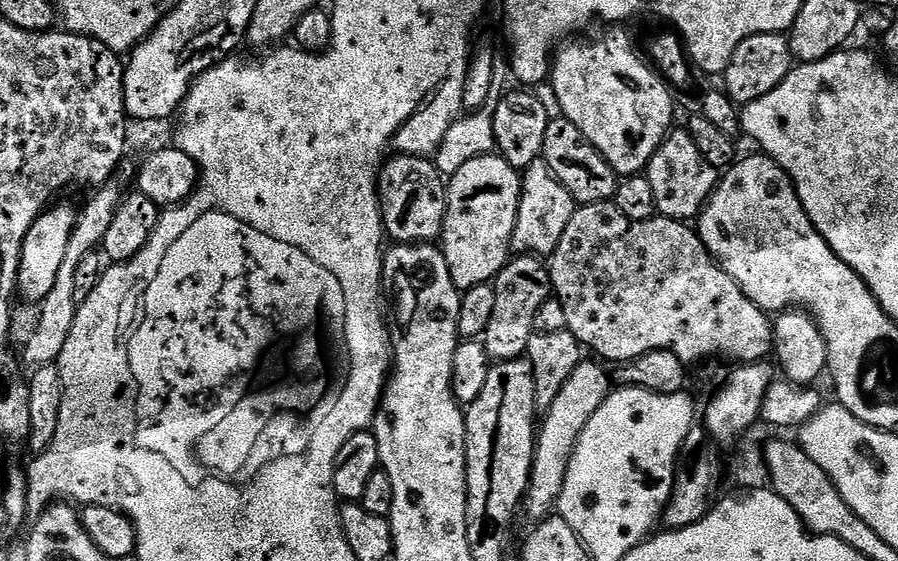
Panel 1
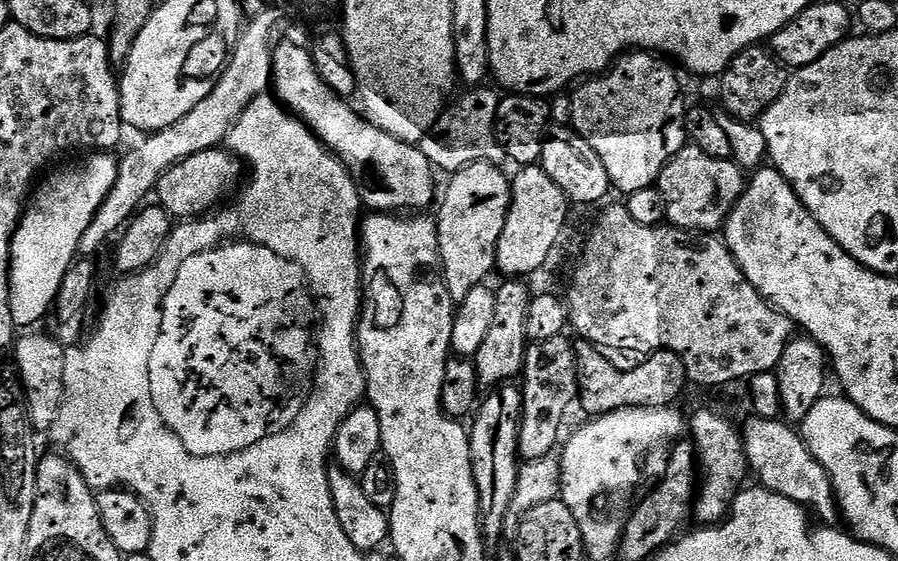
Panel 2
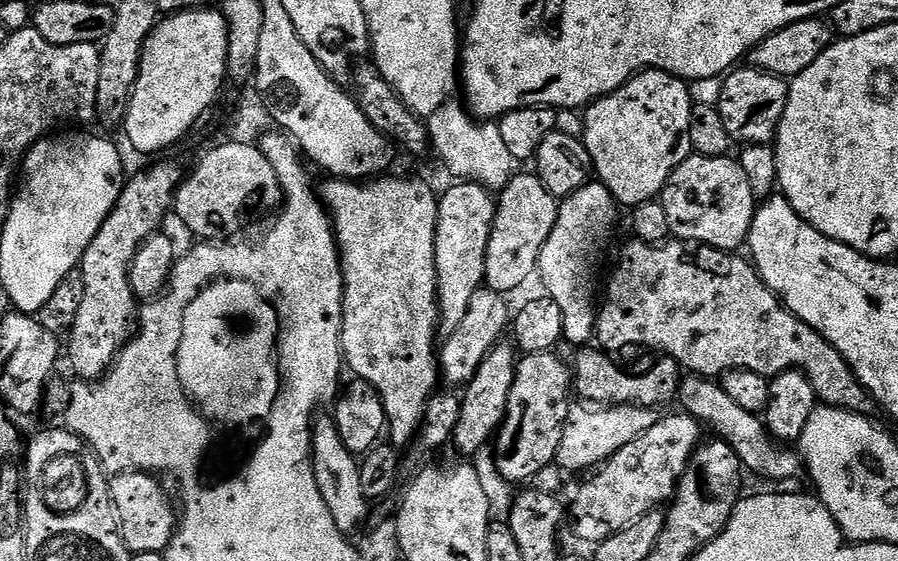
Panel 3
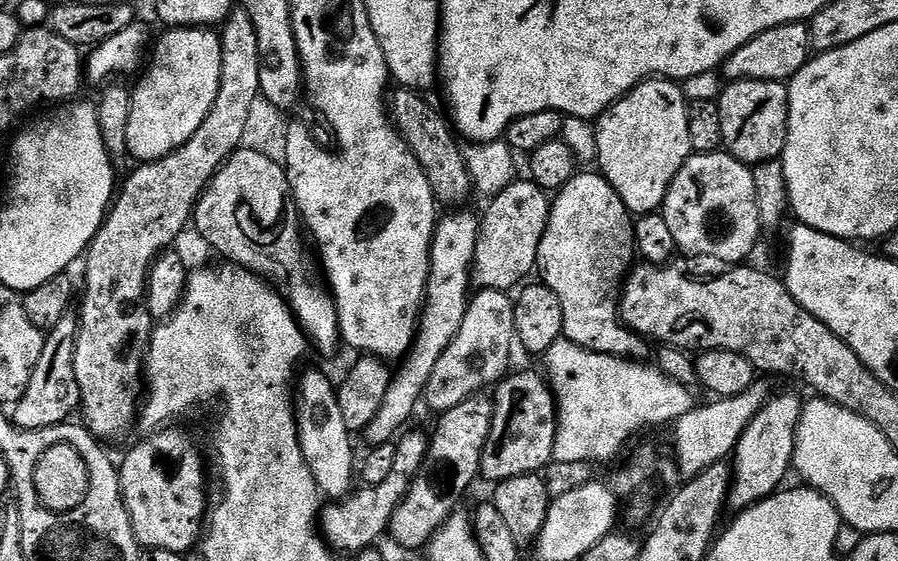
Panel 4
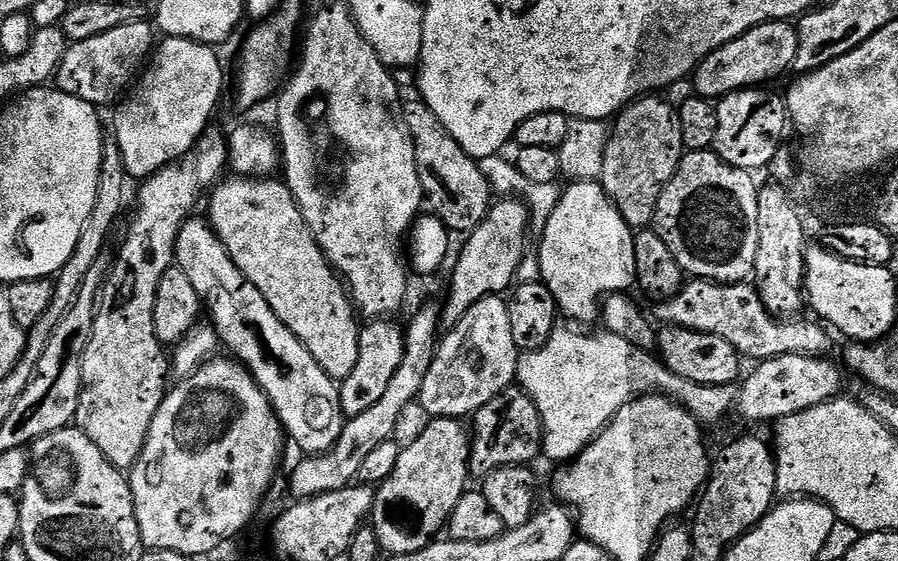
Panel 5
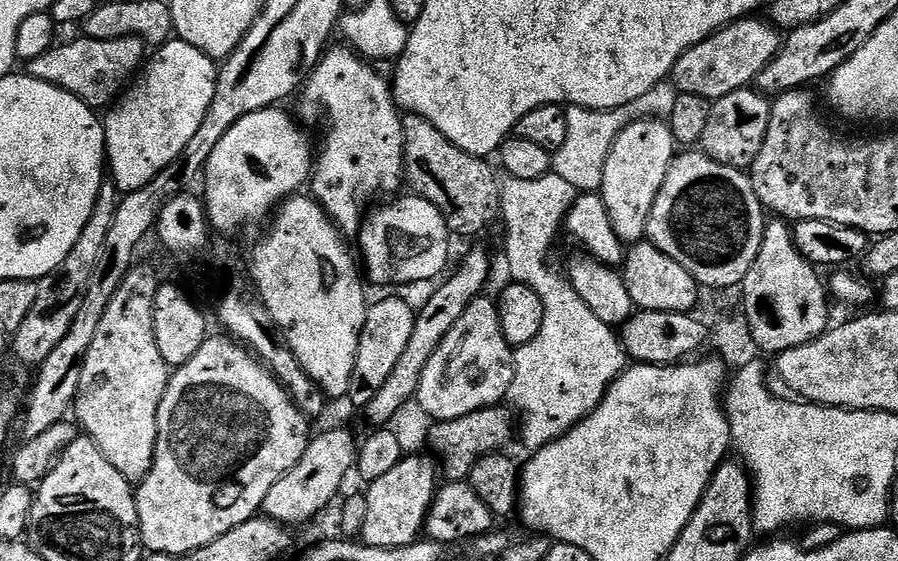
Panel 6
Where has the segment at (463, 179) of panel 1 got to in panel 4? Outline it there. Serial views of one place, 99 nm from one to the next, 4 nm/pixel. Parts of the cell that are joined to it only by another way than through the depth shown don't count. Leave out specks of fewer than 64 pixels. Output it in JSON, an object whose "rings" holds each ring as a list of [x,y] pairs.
{"rings":[[[452,210],[449,216],[441,215],[436,225],[436,233],[432,236],[432,249],[428,255],[428,281],[424,291],[424,302],[420,309],[420,322],[416,329],[416,337],[408,355],[395,369],[390,386],[386,390],[386,398],[374,414],[374,422],[366,430],[368,444],[390,444],[397,439],[398,433],[405,427],[404,423],[416,412],[416,403],[421,403],[426,382],[430,382],[430,374],[434,374],[434,362],[446,354],[446,346],[462,330],[462,318],[466,318],[470,291],[468,284],[473,283],[472,263],[478,246],[481,217],[472,212]]]}

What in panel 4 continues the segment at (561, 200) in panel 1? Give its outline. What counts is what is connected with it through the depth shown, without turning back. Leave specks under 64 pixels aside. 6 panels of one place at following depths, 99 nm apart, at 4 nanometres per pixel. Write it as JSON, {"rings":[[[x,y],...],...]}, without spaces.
{"rings":[[[517,178],[506,190],[491,197],[488,209],[482,212],[478,246],[472,263],[472,279],[477,289],[496,288],[508,292],[523,285],[533,275],[538,246],[548,225],[549,193],[543,192],[531,179]]]}

